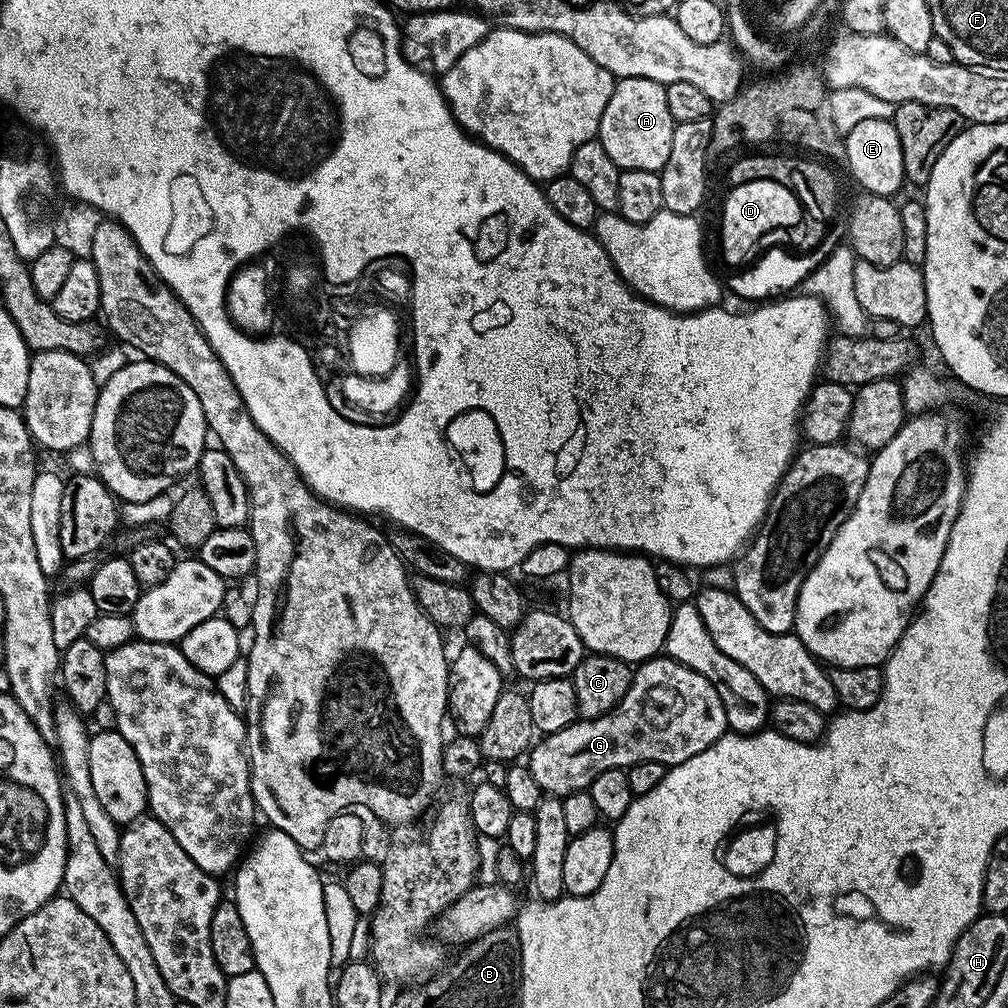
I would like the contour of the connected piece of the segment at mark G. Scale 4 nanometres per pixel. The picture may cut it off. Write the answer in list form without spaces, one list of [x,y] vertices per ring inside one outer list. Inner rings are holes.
[[[655,656],[643,661],[635,669],[630,690],[616,708],[596,719],[579,719],[539,739],[529,751],[528,767],[543,793],[563,798],[574,792],[587,791],[594,778],[604,770],[626,770],[644,761],[662,762],[666,768],[681,764],[708,749],[728,729],[726,710],[713,684],[704,675],[698,674],[693,668],[682,666],[669,656]]]

